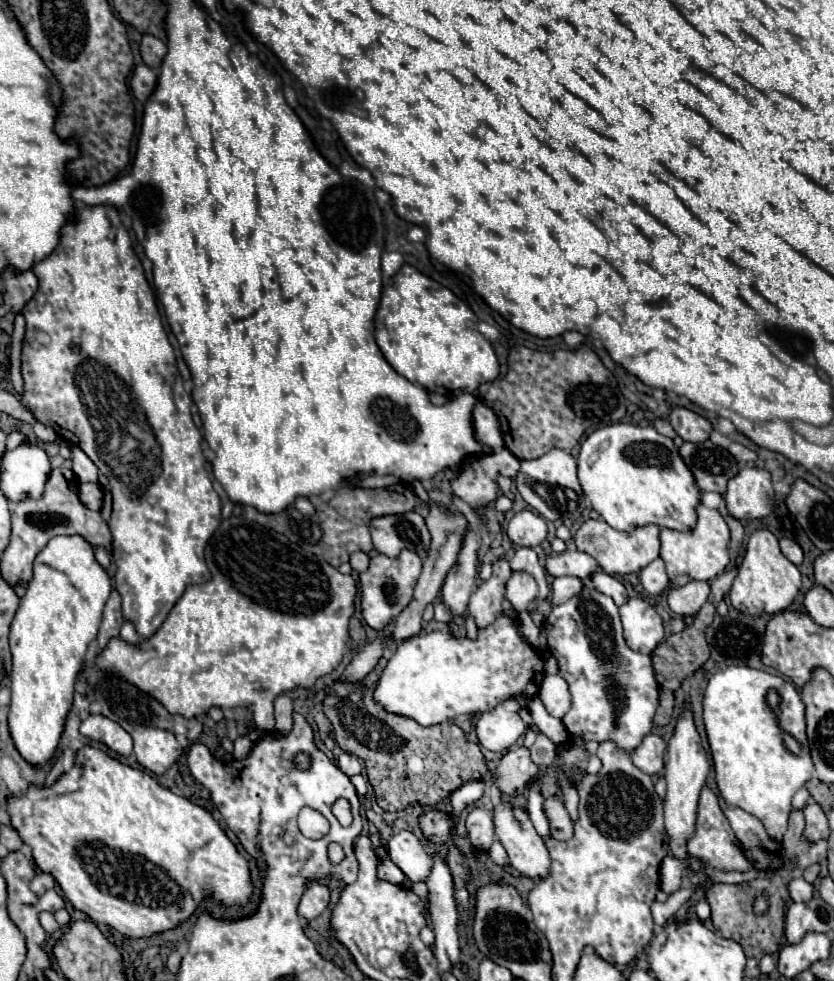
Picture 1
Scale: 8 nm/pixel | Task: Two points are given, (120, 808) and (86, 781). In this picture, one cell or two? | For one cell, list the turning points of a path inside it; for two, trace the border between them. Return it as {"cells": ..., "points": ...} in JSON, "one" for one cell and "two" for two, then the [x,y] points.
{"cells":"one","points":[[116,808]]}

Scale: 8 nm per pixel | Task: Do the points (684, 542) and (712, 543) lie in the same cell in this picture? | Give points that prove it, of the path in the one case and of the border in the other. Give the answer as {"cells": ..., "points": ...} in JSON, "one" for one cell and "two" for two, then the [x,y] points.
{"cells":"one","points":[[698,542]]}

